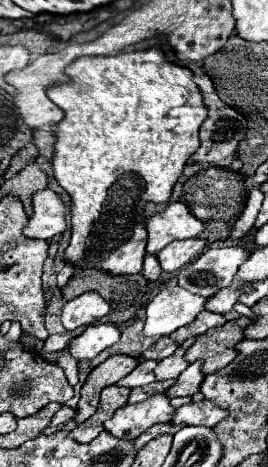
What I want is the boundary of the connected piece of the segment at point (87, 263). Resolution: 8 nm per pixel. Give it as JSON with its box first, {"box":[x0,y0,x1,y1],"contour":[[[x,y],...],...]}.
{"box":[49,48,207,276],"contour":[[[149,48],[149,50],[141,50],[141,52],[121,52],[117,56],[83,56],[67,68],[67,74],[71,76],[69,84],[57,84],[57,86],[49,88],[49,98],[65,112],[63,122],[57,124],[55,154],[51,158],[55,180],[71,196],[71,240],[69,240],[69,246],[65,248],[63,260],[77,266],[77,268],[95,268],[95,270],[103,270],[107,274],[117,274],[117,276],[139,274],[143,268],[145,242],[147,242],[143,204],[147,204],[147,202],[165,204],[171,196],[175,182],[183,174],[183,168],[189,162],[191,154],[199,148],[199,136],[197,134],[199,134],[199,126],[207,114],[201,92],[197,90],[197,84],[193,82],[191,70],[171,64],[159,48]]]}

